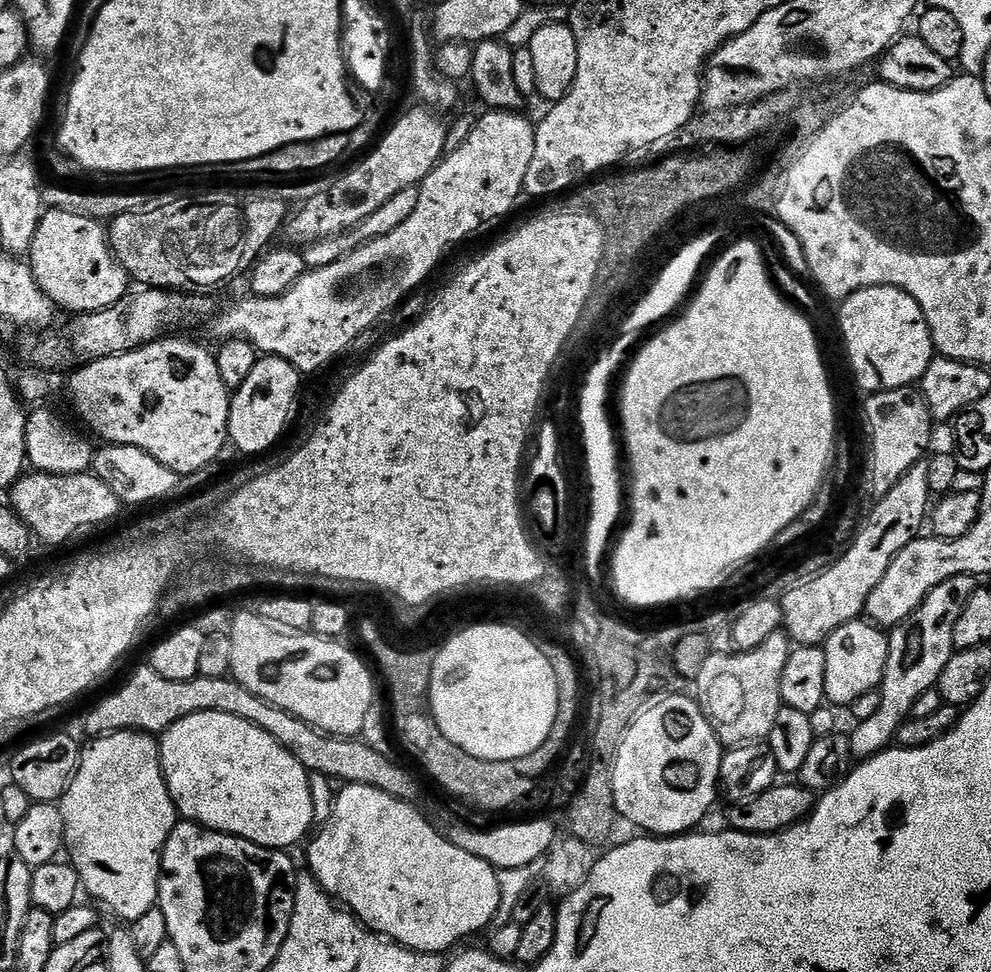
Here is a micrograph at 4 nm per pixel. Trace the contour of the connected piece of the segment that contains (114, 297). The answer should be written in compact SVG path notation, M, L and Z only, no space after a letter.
M50 208L38 222L38 234L30 253L30 267L40 289L49 296L57 309L64 308L71 314L87 314L114 307L123 296L129 295L130 277L128 271L116 261L116 256L108 244L105 225L94 218L82 214L68 214L66 210Z

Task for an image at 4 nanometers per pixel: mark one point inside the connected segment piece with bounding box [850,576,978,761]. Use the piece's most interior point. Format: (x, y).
(918, 648)

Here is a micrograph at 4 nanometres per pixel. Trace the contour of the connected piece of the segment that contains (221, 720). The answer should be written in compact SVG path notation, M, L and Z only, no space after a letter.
M199 712L198 714L190 714L178 722L174 722L174 726L170 726L162 733L158 743L160 745L160 761L162 762L162 770L164 771L164 781L170 790L172 801L176 803L177 813L185 821L200 824L204 828L212 829L213 832L224 832L228 836L237 836L243 840L249 840L263 848L279 848L281 850L292 850L292 847L304 835L307 837L313 831L314 802L310 798L310 782L308 781L310 774L302 766L302 762L298 762L298 758L294 758L294 754L290 754L290 750L278 746L278 742L274 742L274 738L270 738L270 734L266 734L266 730L258 730L258 726L254 726L242 718L234 718L234 714Z

